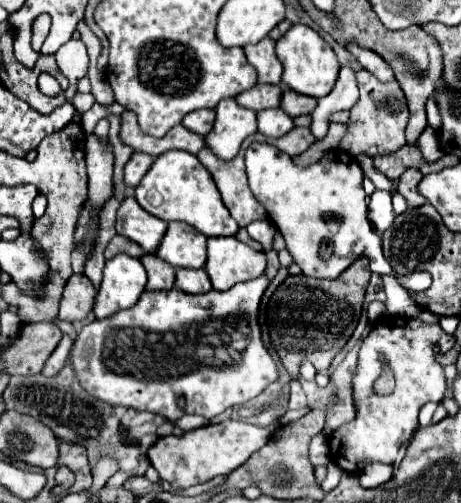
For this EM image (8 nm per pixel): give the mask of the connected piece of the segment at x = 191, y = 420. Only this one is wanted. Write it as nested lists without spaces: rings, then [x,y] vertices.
[[[182,415],[182,419],[176,421],[174,425],[178,425],[182,431],[190,431],[190,429],[198,429],[198,427],[204,427],[210,423],[212,423],[210,419],[200,417],[200,415]]]

